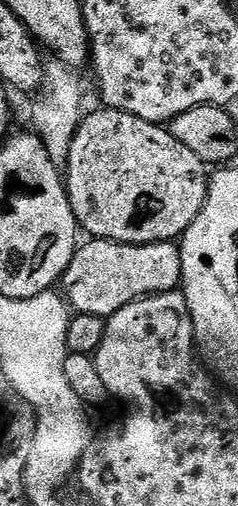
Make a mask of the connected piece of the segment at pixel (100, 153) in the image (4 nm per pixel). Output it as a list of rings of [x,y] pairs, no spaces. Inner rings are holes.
[[[99,107],[96,113],[88,112],[83,120],[80,121],[79,130],[73,139],[71,158],[65,166],[67,198],[73,207],[75,224],[79,226],[84,234],[87,233],[86,236],[88,238],[101,241],[116,241],[122,245],[148,245],[158,241],[175,241],[182,238],[185,230],[193,223],[193,219],[197,219],[203,204],[207,202],[208,180],[208,166],[204,165],[201,159],[197,159],[197,155],[193,155],[193,151],[189,151],[189,147],[185,147],[185,143],[181,143],[181,139],[174,137],[171,134],[170,128],[154,125],[145,119],[137,119],[137,115],[122,113],[120,109],[108,109],[106,107]]]

